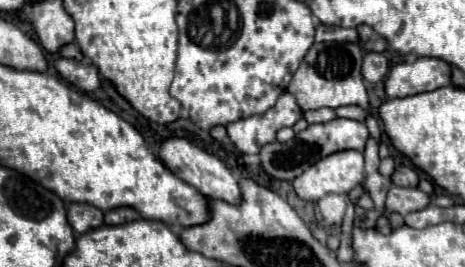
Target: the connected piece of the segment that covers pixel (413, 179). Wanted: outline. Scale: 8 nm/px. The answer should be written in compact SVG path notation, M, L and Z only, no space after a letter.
M400 165L400 167L396 167L396 171L392 175L392 183L400 185L400 187L418 187L418 175L414 169Z

